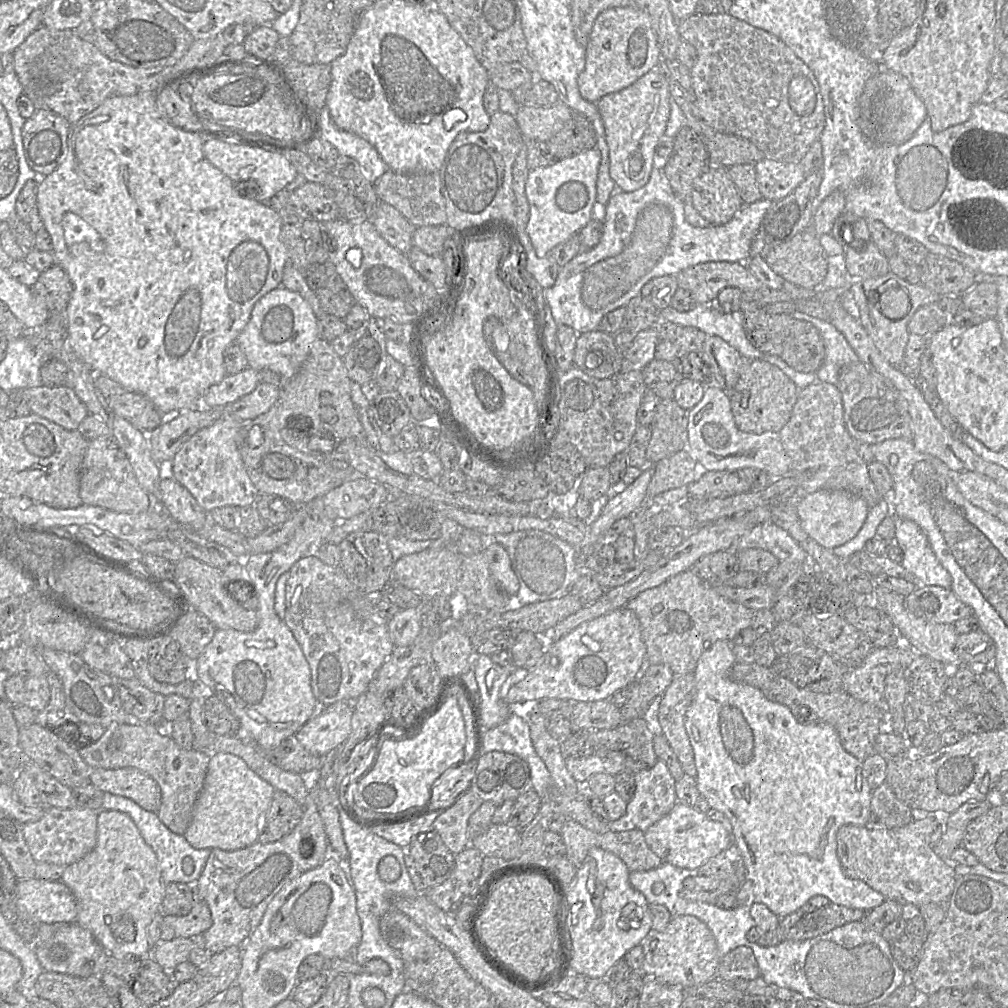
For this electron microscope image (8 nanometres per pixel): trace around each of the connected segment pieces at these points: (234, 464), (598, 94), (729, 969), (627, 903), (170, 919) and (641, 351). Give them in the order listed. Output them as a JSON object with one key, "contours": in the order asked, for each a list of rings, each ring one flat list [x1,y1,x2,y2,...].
{"contours":[[[224,417,196,432,175,454,170,475,189,490,208,513,224,506,254,506,260,493,246,471,240,453,238,432,245,422]],[[637,6,609,8,601,12,594,21,585,47,585,67,577,78,581,97,591,103,596,103,603,96,618,92,646,74,661,61,657,36,651,19,647,13]],[[740,946,722,958,719,979,731,982,735,979,754,980,762,977,759,964,751,948]],[[591,848,577,869,574,885,565,887,562,912,571,941,568,972,604,979,610,968,643,940,652,929,649,903,629,881,624,862,601,848]],[[196,898,192,910,187,915,166,915,164,917,160,941,201,935,212,926,212,923,211,912,207,903]],[[650,327,637,333,630,348,622,353,621,372,642,370,655,359,658,343,657,327]]]}

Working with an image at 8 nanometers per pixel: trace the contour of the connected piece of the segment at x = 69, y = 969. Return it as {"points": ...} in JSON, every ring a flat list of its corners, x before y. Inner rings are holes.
{"points":[[76,922,62,925,50,939,40,945,36,945,35,948,37,958,44,971,80,978,94,976,94,964,103,951,105,950,97,942,92,933]]}

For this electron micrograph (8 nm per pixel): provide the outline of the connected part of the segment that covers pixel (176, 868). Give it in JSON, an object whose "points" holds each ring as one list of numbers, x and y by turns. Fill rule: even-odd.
{"points":[[103,793,101,810,116,810,128,814,146,843,153,849,161,870,161,877,164,884,180,882,195,884,199,879,203,868,212,849,195,849,186,840,184,835,178,835,170,831,159,819,157,813,141,808,137,803,123,796,111,793]]}

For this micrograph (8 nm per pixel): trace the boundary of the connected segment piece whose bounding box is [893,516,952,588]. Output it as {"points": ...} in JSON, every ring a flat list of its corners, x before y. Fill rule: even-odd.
{"points":[[895,516,895,541,903,551,901,565,913,576,915,587,917,585,941,586,951,588,952,577,937,559,924,531,913,521]]}

